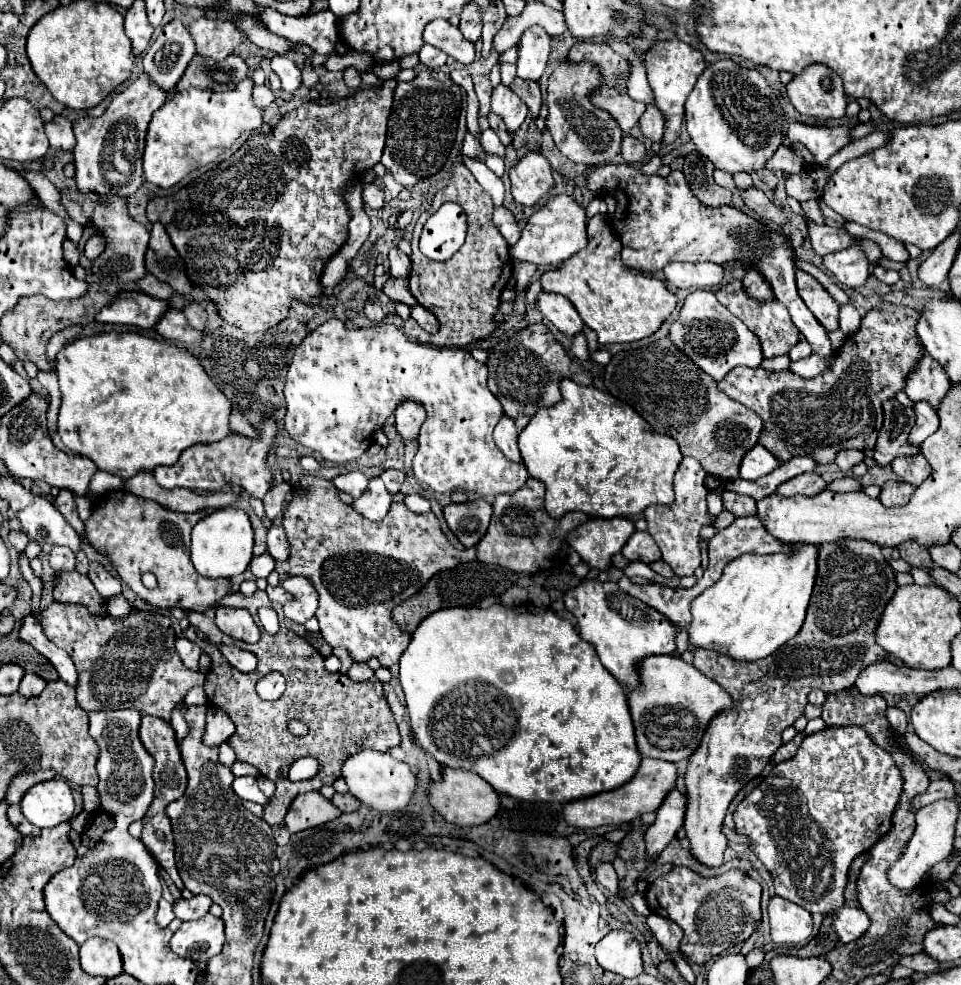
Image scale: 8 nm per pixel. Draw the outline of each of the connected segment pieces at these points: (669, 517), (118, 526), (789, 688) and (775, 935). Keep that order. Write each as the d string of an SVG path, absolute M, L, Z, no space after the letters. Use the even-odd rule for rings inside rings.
M683 457L677 473L675 473L675 501L671 505L651 505L645 509L645 519L647 519L647 531L659 545L663 559L667 565L675 571L679 577L693 575L695 569L701 563L701 553L699 553L699 531L701 527L707 527L715 521L713 515L707 511L707 493L709 489L703 483L705 471L703 467L695 461L695 457Z
M115 491L115 495L105 493L97 499L97 505L93 507L91 517L85 521L85 527L89 543L107 555L121 579L129 583L129 587L141 599L161 609L179 607L185 611L207 611L229 593L229 581L201 577L189 559L191 529L203 515L205 511L171 511L157 501L141 499L127 491ZM145 571L151 571L157 577L155 589L147 589L141 583L141 575Z
M845 539L841 543L821 543L817 549L819 559L817 559L817 579L813 587L813 597L809 601L805 623L797 633L797 637L789 641L789 645L783 645L773 657L749 665L737 665L737 661L721 653L693 649L695 655L693 665L703 675L719 683L733 697L733 707L717 715L707 727L703 741L699 749L691 755L685 773L689 805L683 829L687 831L687 839L691 843L691 853L695 855L695 859L699 859L709 867L719 867L723 863L723 851L727 847L727 839L721 827L731 799L749 783L749 779L755 779L763 773L765 765L771 761L773 753L783 743L781 741L783 729L793 725L799 717L803 717L803 711L807 707L807 695L813 689L821 689L825 693L839 693L851 689L861 669L877 661L889 659L889 653L885 653L885 649L881 649L875 641L875 629L879 625L885 605L897 591L897 583L895 583L895 571L891 569L881 545L863 539Z
M773 897L769 903L771 939L779 945L801 945L813 929L813 919L807 909L783 897Z

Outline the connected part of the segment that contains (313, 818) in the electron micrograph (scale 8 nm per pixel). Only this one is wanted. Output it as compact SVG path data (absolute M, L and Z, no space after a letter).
M309 791L293 799L285 815L285 825L291 833L297 833L297 831L333 821L339 815L341 811L329 799L325 799L319 791Z

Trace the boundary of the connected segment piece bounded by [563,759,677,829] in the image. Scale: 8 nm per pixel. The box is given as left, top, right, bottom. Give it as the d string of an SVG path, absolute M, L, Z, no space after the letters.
M643 759L641 767L637 769L635 777L627 781L625 785L605 791L593 797L585 797L575 803L567 803L563 809L565 821L573 827L581 829L591 829L591 827L601 827L601 825L625 825L631 823L633 819L641 817L647 811L657 811L667 797L667 793L675 787L677 781L677 765L661 759Z

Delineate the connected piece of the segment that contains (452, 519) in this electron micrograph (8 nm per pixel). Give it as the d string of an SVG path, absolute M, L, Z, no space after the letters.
M475 499L467 503L449 503L443 507L443 517L453 535L463 543L463 547L473 547L487 533L491 505L485 499Z

